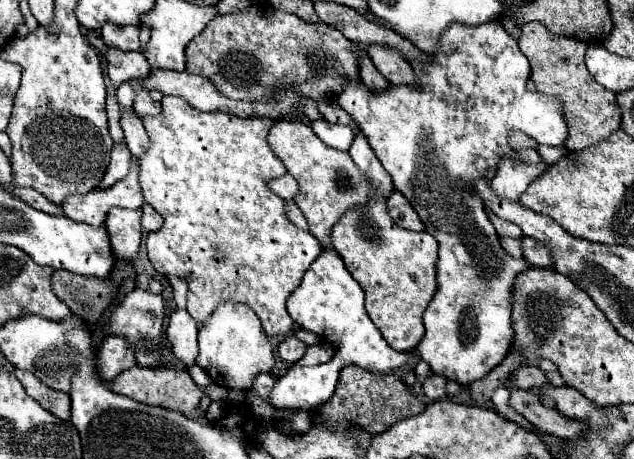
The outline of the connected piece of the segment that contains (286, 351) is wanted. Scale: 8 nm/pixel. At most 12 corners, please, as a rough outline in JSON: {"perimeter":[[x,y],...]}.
{"perimeter":[[295,335],[283,339],[277,353],[295,363],[305,355],[307,345]]}

